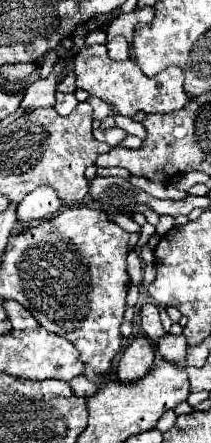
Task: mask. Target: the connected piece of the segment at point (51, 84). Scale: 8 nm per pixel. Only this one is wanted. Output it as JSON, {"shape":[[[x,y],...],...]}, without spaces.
{"shape":[[[58,60],[54,64],[54,68],[52,68],[52,72],[50,72],[48,78],[36,80],[28,88],[28,92],[26,92],[26,96],[22,98],[22,104],[20,104],[26,110],[26,114],[32,112],[32,110],[36,110],[36,108],[50,108],[50,106],[54,106],[56,86],[62,80],[62,76],[66,74],[64,66],[66,66],[66,62],[64,60]]]}

